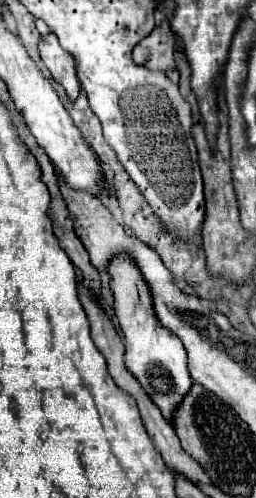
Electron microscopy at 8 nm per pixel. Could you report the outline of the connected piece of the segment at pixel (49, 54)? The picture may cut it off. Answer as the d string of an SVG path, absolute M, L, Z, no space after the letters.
M53 33L41 37L41 43L39 43L39 53L41 53L41 59L43 63L47 65L47 69L51 71L51 77L63 85L67 97L71 101L77 99L79 95L79 81L77 81L77 75L75 75L75 61L73 61L73 55L67 53L57 37Z

